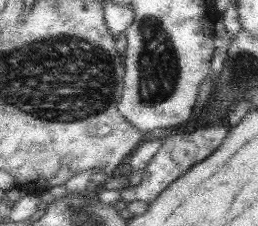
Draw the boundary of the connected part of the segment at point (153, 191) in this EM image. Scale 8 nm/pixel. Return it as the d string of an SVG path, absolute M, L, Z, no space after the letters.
M224 123L219 124L211 124L210 126L204 128L195 129L189 133L180 133L169 136L164 136L162 138L161 146L157 149L156 154L150 158L148 165L141 172L141 180L136 185L127 185L125 188L120 190L120 199L124 200L126 203L134 202L134 200L138 200L138 202L146 202L154 200L156 196L162 192L168 185L171 184L173 180L176 180L180 175L184 174L190 167L202 160L205 160L218 146L220 146L220 142L225 138L226 134L228 134L229 127Z

